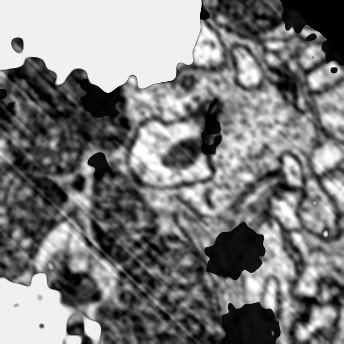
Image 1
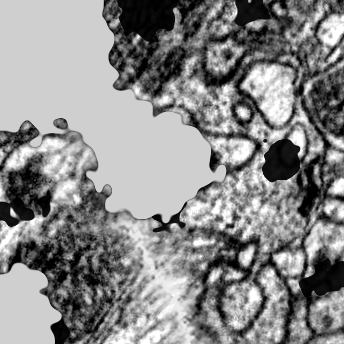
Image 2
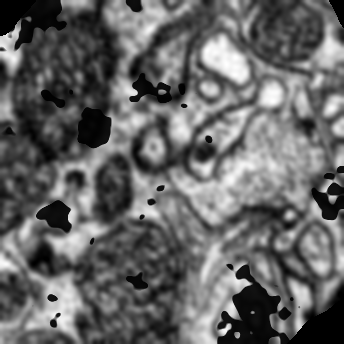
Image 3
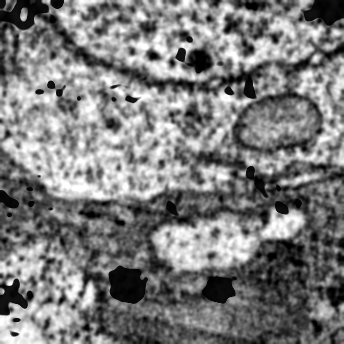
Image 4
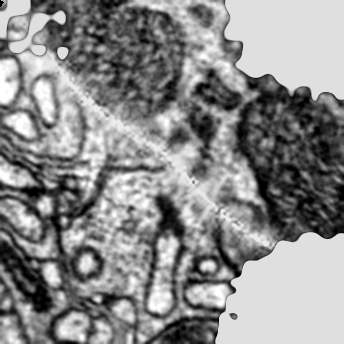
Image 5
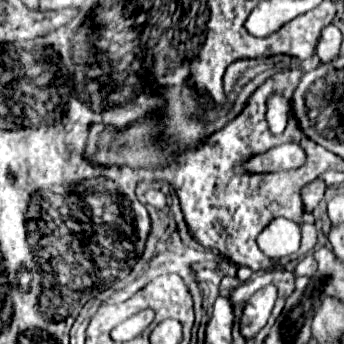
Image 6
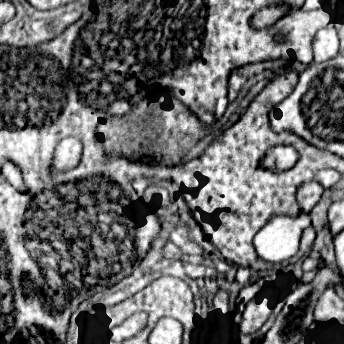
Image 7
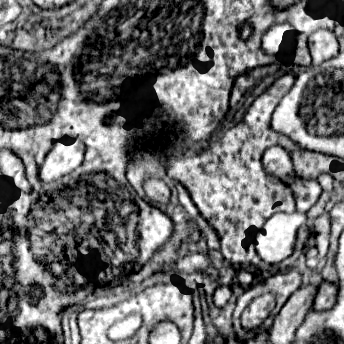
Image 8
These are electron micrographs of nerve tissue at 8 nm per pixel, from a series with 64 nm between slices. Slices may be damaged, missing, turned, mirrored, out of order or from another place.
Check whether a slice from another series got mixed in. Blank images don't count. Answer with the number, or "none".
4

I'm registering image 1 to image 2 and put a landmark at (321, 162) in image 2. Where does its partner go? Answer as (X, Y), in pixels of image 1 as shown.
(279, 60)

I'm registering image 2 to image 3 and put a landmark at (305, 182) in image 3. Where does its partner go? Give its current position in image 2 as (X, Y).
(274, 241)

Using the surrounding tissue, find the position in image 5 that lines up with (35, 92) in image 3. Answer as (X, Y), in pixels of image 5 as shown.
(319, 135)

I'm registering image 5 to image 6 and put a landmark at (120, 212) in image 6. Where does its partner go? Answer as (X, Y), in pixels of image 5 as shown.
(139, 106)

